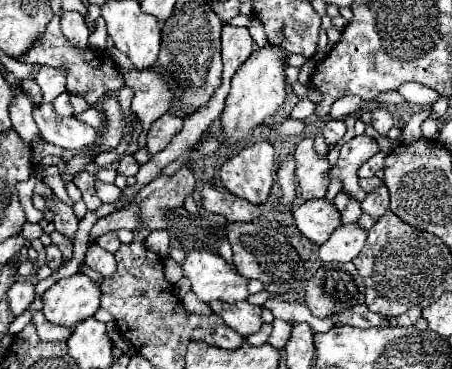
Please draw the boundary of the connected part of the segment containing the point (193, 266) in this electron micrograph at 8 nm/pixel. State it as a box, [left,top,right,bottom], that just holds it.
[182,252,250,304]

